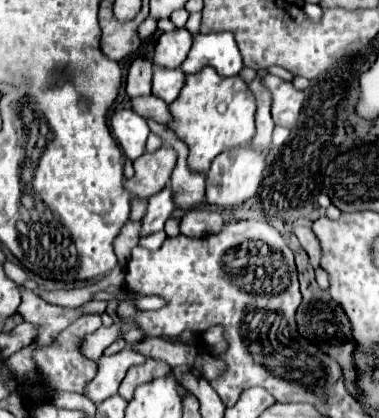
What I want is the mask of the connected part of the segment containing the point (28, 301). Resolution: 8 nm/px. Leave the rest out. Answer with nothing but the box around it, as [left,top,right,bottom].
[18,286,108,334]

